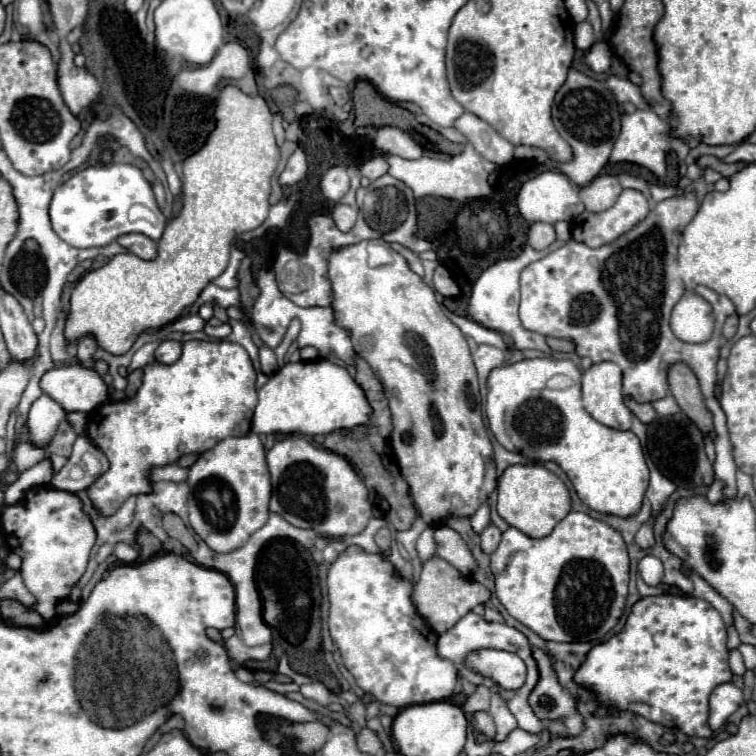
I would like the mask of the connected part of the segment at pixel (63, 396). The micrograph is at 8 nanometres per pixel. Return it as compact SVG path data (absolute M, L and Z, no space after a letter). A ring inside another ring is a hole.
M56 366L52 370L48 370L42 378L40 378L40 388L44 394L48 394L52 400L56 400L64 412L92 412L96 406L100 406L102 402L108 400L108 386L104 384L102 376L94 370L84 370L84 366Z

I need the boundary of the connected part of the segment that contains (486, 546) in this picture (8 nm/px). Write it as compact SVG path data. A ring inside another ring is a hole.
M490 524L490 526L482 532L482 536L480 536L482 552L492 554L492 552L498 548L498 544L500 544L500 536L502 536L502 532L500 532L496 526L492 526L492 524Z

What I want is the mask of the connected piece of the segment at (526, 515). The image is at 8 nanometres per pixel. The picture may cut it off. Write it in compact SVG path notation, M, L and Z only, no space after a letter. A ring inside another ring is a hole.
M536 464L508 466L498 478L498 514L530 538L548 536L554 526L570 512L570 492L566 484L548 468Z

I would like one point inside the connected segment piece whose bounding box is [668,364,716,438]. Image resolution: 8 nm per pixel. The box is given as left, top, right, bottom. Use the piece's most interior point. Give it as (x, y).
(684, 387)

